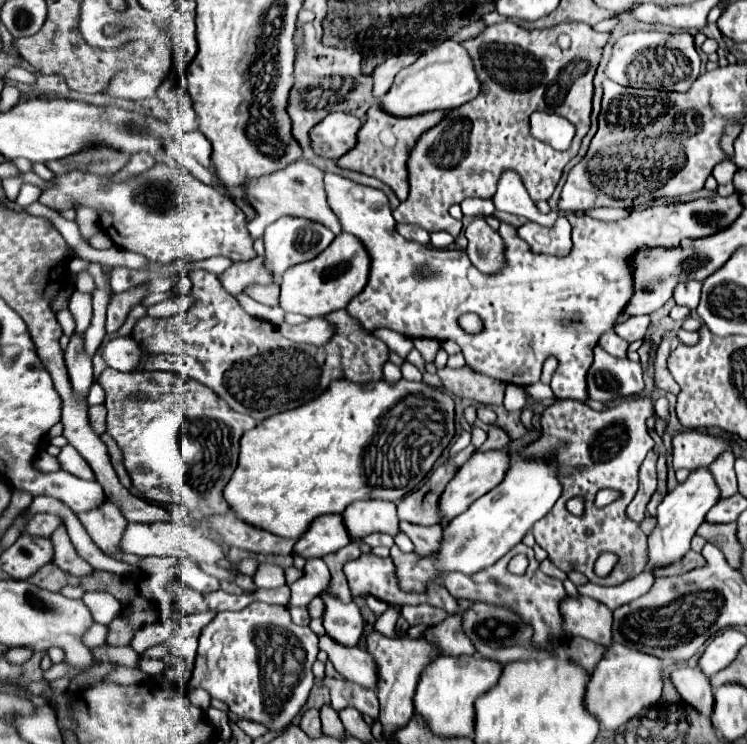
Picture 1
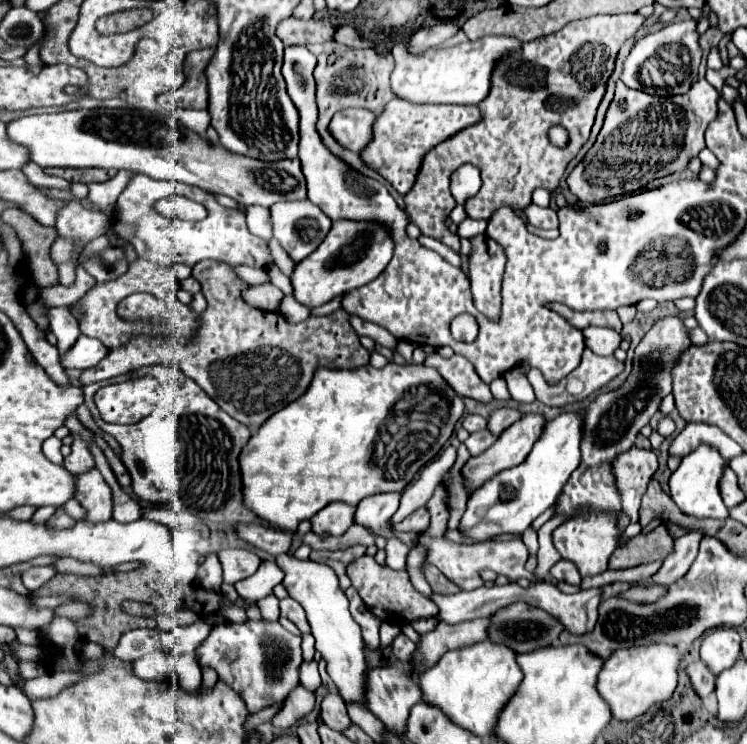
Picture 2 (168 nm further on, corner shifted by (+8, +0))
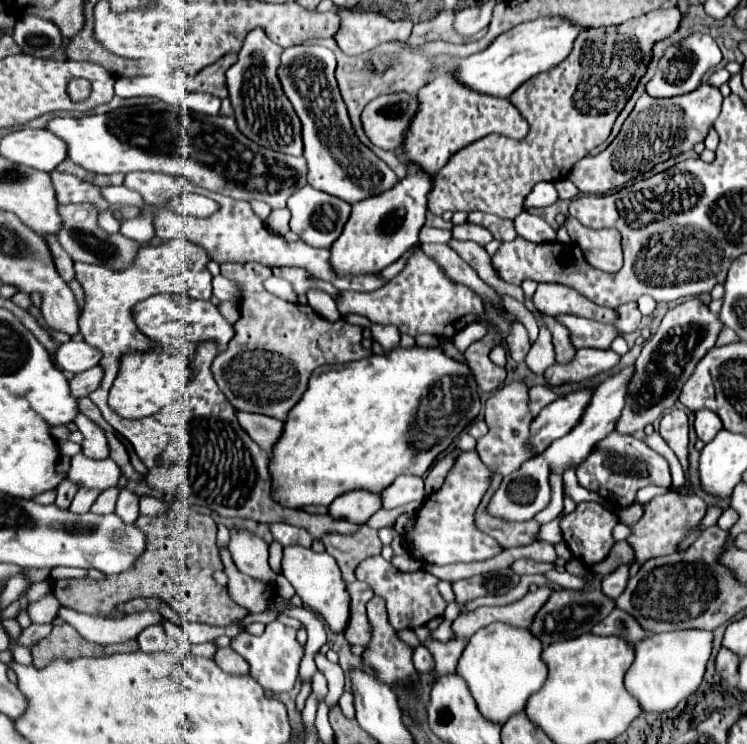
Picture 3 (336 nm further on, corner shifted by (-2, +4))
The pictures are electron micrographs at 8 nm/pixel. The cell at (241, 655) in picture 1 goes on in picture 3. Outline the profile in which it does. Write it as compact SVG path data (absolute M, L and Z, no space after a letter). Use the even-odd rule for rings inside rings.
M274 621L274 623L266 625L264 635L260 635L260 637L254 637L248 631L244 631L236 639L232 639L232 649L250 663L250 675L266 691L280 693L280 691L290 691L294 687L304 647L296 641L296 631L292 627L286 627L280 621Z

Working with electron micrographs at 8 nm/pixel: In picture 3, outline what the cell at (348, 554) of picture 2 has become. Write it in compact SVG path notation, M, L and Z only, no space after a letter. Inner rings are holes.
M366 523L360 525L360 531L354 535L328 533L322 537L322 543L326 545L326 551L338 561L342 579L346 583L354 581L354 569L358 567L358 563L362 563L368 557L380 555L382 551L378 531L368 527Z

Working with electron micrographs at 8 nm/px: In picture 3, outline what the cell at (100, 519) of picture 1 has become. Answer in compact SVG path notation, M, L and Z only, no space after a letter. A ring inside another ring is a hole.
M82 453L74 455L68 469L68 479L88 489L110 489L120 479L120 469L112 459L90 459Z

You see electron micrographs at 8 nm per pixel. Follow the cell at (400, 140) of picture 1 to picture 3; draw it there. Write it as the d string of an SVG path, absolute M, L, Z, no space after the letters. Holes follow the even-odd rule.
M448 71L440 73L428 85L424 85L418 91L418 101L418 113L404 141L404 157L418 161L418 165L426 165L430 173L438 173L454 153L490 133L506 135L512 139L524 139L528 133L526 119L510 103L510 99L498 99L492 95L478 93L462 85L454 77L454 73Z

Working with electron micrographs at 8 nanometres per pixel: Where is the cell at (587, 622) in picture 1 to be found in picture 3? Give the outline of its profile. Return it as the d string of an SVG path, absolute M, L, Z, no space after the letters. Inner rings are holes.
M626 563L626 565L618 567L614 573L606 575L606 581L602 581L602 589L604 589L604 593L606 593L608 597L614 597L614 599L616 599L616 597L620 597L620 595L624 593L626 583L628 583L628 579L630 579L628 571L630 571L630 563Z

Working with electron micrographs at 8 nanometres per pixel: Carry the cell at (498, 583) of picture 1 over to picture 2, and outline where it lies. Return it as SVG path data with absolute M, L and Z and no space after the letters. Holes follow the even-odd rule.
M444 477L442 483L436 487L432 499L426 503L426 507L428 507L430 515L432 515L428 531L420 535L420 543L424 543L430 549L426 563L436 565L452 583L456 583L460 587L460 591L472 591L472 589L478 589L480 585L484 585L484 581L480 577L480 571L484 571L484 569L492 569L496 573L502 573L512 583L516 583L520 577L526 577L532 583L540 583L540 579L534 573L530 573L530 571L524 569L524 565L528 561L528 549L526 549L526 545L524 545L522 539L496 541L492 545L458 545L458 543L446 541L442 537L444 529L446 529L446 519L448 519L446 499L448 499L448 487L446 487L446 477Z

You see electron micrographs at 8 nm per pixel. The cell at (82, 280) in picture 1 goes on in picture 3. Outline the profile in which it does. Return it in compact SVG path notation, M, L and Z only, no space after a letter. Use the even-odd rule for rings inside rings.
M46 235L44 239L46 239L48 245L50 245L50 251L52 251L52 257L54 257L54 263L56 263L56 269L58 269L60 277L62 277L66 283L72 281L72 279L74 279L74 265L72 265L70 255L68 255L62 247L58 247L54 235Z

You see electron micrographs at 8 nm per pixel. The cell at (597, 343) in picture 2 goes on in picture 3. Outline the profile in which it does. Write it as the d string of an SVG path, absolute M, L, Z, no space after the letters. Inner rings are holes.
M556 315L554 319L570 331L570 343L576 349L582 349L582 347L608 349L612 339L616 339L616 333L614 329L610 329L608 323L598 323L576 315Z

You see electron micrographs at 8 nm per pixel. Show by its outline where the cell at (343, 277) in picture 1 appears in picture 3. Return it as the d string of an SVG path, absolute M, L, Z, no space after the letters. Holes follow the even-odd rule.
M408 163L406 169L406 177L392 189L352 205L350 219L332 245L332 265L336 273L380 273L418 241L418 233L426 221L428 191L432 189L434 175L422 171L416 163Z

